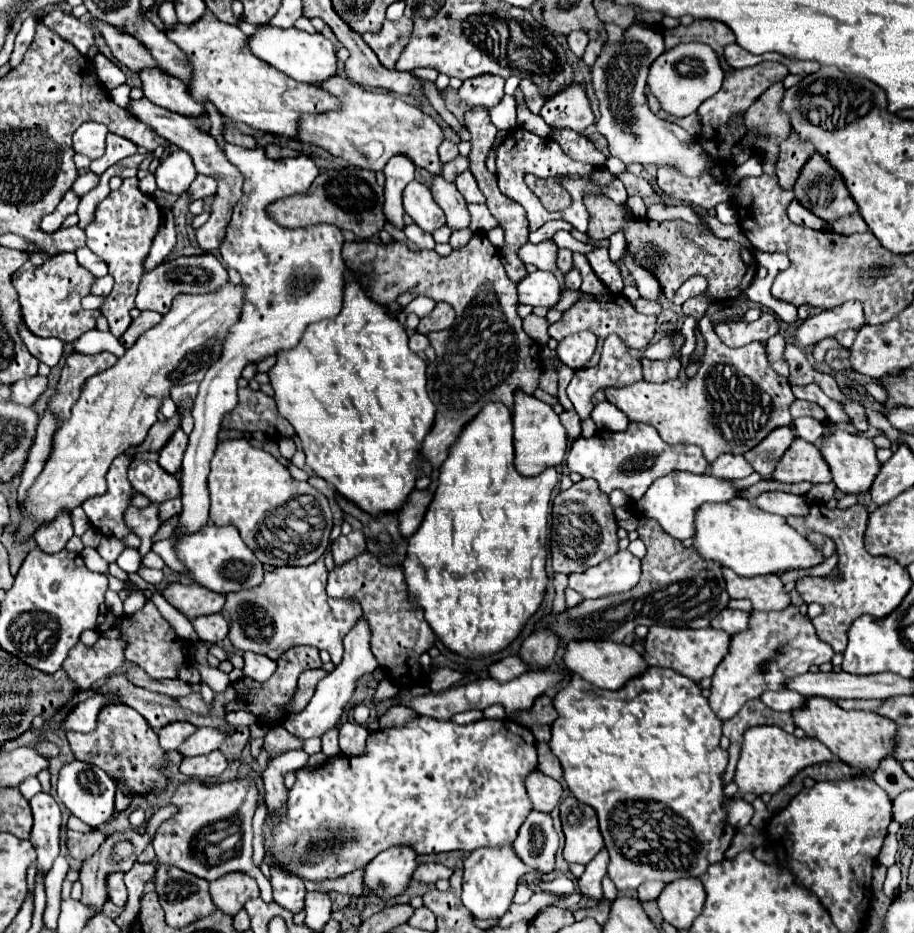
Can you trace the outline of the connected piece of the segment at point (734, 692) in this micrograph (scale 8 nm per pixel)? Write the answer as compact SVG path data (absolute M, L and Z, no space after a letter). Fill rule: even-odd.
M788 606L780 612L752 610L748 630L732 636L730 650L712 676L708 698L710 708L722 722L726 722L746 704L746 700L760 698L766 690L786 690L790 678L806 674L812 664L820 666L830 662L832 656L832 646L818 638L812 620L802 616L796 606Z

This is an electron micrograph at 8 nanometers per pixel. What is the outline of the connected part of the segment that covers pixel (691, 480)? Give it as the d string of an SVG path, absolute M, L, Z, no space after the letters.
M670 472L650 484L644 496L634 504L636 518L656 520L666 534L676 540L686 540L694 532L694 510L704 502L724 502L736 498L738 490L728 484L728 480L714 478L710 474L692 474L692 472Z

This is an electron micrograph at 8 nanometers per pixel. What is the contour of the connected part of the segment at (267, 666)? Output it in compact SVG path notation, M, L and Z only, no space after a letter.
M244 652L244 676L266 682L276 672L276 662L254 652Z

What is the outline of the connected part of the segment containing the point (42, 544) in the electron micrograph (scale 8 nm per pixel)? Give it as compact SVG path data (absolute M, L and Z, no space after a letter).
M60 510L58 516L50 522L50 524L42 524L34 538L36 538L36 544L38 548L42 548L44 552L60 552L66 542L72 538L72 522L70 522L70 516L66 510Z

